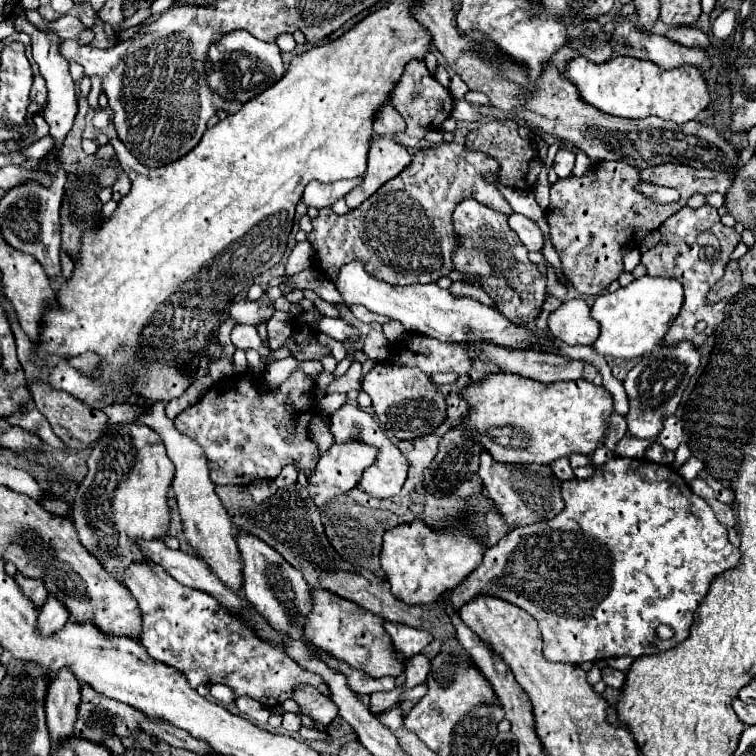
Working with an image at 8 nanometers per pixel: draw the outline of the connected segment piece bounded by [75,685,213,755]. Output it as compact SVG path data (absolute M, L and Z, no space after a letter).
M81 685L81 703L79 703L77 721L75 721L75 735L77 737L89 739L93 743L103 743L107 735L115 735L119 739L125 739L135 731L145 731L145 733L149 733L149 735L153 735L153 737L157 737L161 741L167 741L173 747L183 747L183 749L189 749L189 751L193 751L197 755L213 753L211 747L207 747L207 743L203 743L201 739L191 737L187 731L183 731L183 729L179 729L179 727L175 727L175 725L171 725L171 723L167 723L163 719L149 717L143 711L137 711L135 707L127 707L127 703L109 699L109 697L97 693L93 687Z

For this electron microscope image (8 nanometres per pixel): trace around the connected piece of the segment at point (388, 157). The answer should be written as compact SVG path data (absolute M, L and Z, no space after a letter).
M379 137L371 141L367 171L363 175L363 183L345 195L345 203L349 209L357 209L363 201L367 201L383 183L399 175L411 161L409 151L389 137Z

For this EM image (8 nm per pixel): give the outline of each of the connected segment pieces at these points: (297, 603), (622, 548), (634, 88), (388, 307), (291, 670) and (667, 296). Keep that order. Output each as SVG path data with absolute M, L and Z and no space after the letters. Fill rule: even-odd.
M241 529L235 539L243 561L243 591L247 601L279 631L285 631L293 639L303 639L305 617L311 611L309 603L311 587L303 579L301 571L291 567L273 547L269 547L263 539L259 539L253 533Z
M613 457L605 465L597 467L597 473L593 477L589 477L589 479L569 479L569 481L563 481L561 487L563 487L565 507L557 517L541 521L541 523L525 525L525 527L515 527L497 545L493 545L491 549L485 551L485 561L471 575L467 575L467 579L463 579L455 589L443 593L441 603L449 603L455 611L459 611L465 603L469 603L471 599L475 599L479 595L493 595L493 597L499 597L507 603L513 603L513 605L525 609L527 613L531 613L539 621L539 629L543 633L543 655L553 663L581 665L585 661L623 657L623 655L631 655L631 657L637 659L641 655L663 653L663 651L679 645L689 635L689 627L693 623L693 613L699 607L699 603L703 601L703 597L707 595L711 579L739 563L739 549L729 543L727 529L715 519L711 507L691 491L689 483L675 469L671 469L667 465L657 465L649 459ZM661 623L671 625L675 629L675 635L671 639L665 639L665 641L659 639L657 627Z
M575 57L565 63L565 77L577 87L581 99L599 111L605 111L615 117L625 117L625 119L643 119L649 115L675 121L675 123L687 123L695 119L703 109L709 105L709 93L703 81L703 75L697 67L693 65L681 65L675 69L663 69L657 63L651 61L639 61L635 57L611 57L609 61L603 63L593 63L585 57Z
M351 261L343 265L335 277L335 287L343 297L343 303L347 307L351 305L365 305L369 311L375 311L379 315L385 315L389 319L397 319L403 323L407 331L425 333L441 341L457 341L463 343L467 339L483 339L495 345L505 347L519 347L529 349L531 343L537 343L537 337L527 327L515 327L509 319L503 319L493 307L487 307L483 303L477 303L475 299L467 297L453 297L447 289L437 287L435 283L429 285L391 285L383 279L377 279L365 269L363 261Z
M133 563L131 569L127 569L125 585L131 591L131 595L137 599L143 615L143 633L139 641L147 647L147 653L151 657L157 657L161 663L167 663L185 673L191 687L197 687L201 683L228 685L233 687L237 697L249 695L261 701L265 707L275 707L283 703L283 699L289 699L293 687L299 683L309 683L319 691L327 693L327 687L323 687L323 679L319 679L319 675L305 671L281 647L275 647L265 639L259 639L249 627L243 627L243 623L235 619L235 615L219 607L215 597L207 595L205 591L181 585L171 575L167 575L163 567L153 563Z
M641 277L627 287L619 287L613 293L603 293L591 307L591 317L599 323L601 333L593 343L593 349L605 357L635 359L651 353L659 345L671 327L671 321L679 315L683 305L683 287L675 279L665 277Z

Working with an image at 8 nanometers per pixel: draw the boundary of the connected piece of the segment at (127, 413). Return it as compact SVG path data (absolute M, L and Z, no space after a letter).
M113 403L113 405L107 405L103 409L103 413L109 417L109 425L113 425L113 423L125 423L125 421L135 421L137 407L135 405Z

